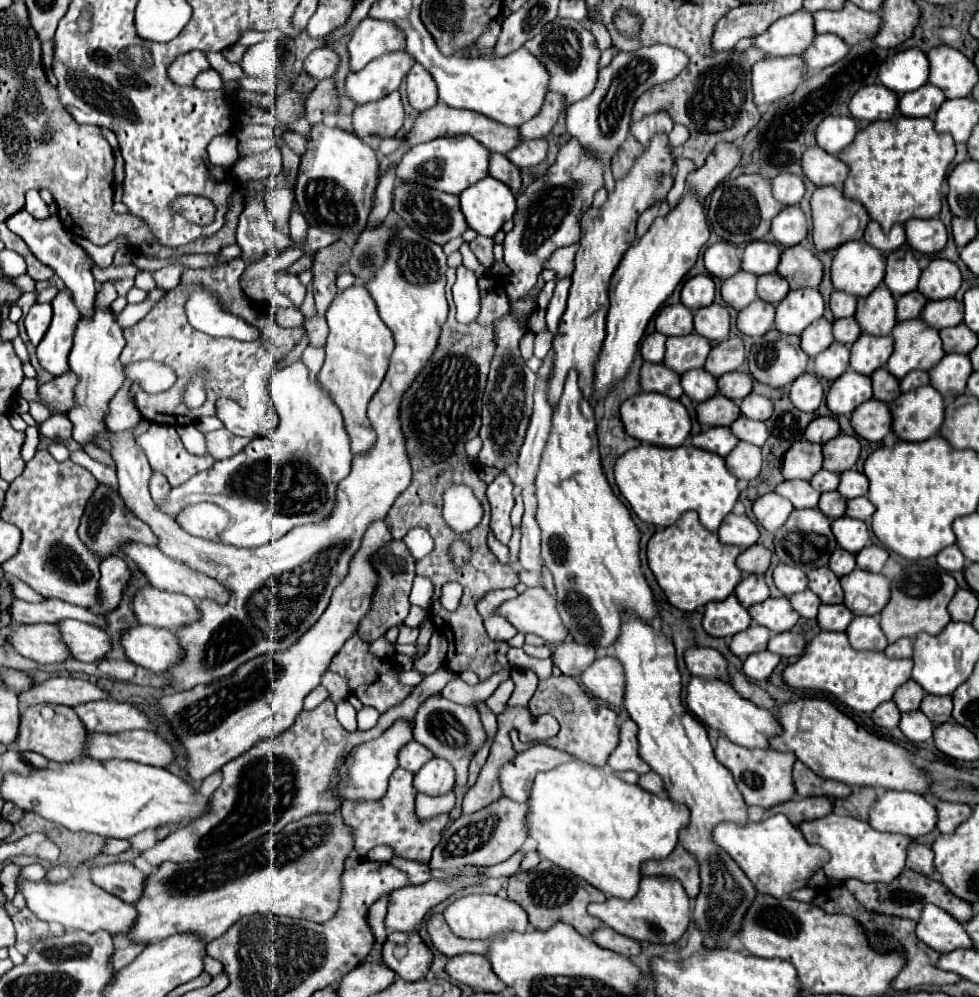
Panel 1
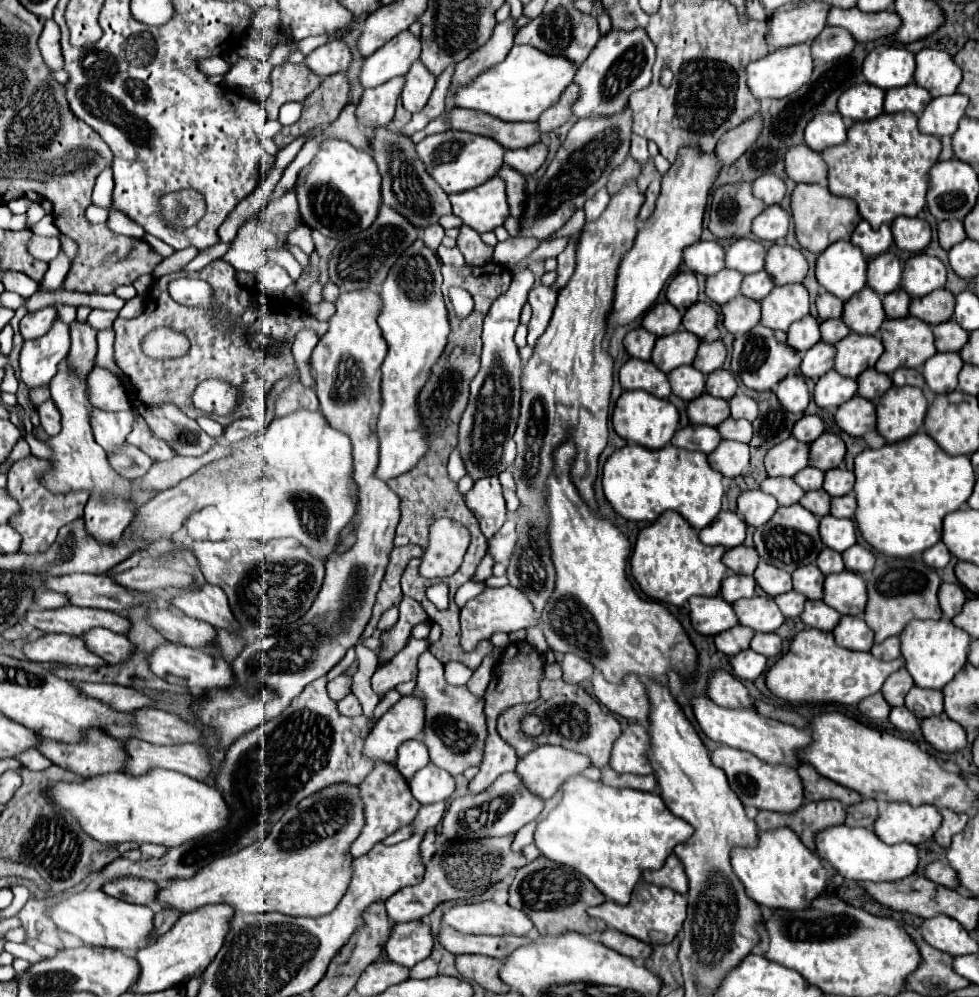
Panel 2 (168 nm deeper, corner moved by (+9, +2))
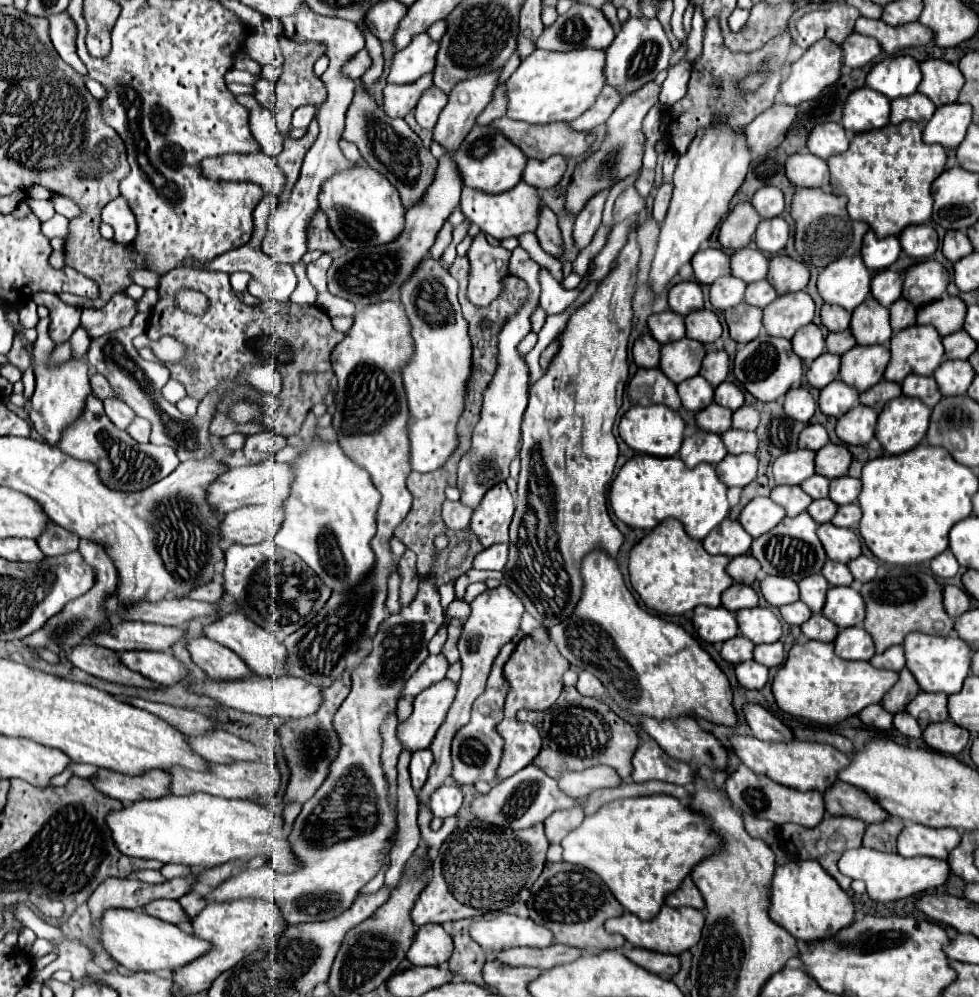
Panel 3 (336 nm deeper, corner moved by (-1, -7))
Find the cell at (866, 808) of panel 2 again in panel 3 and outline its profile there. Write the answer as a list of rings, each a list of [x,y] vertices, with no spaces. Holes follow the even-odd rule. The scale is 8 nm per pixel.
[[[888,817],[886,821],[880,821],[880,823],[872,823],[872,825],[866,827],[862,843],[866,847],[872,847],[872,849],[894,853],[896,851],[896,837],[900,833],[900,827],[904,827],[902,821],[894,819],[894,817]]]

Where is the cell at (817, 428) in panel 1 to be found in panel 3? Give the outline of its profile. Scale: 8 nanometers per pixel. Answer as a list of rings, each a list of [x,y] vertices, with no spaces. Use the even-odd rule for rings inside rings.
[[[808,425],[798,439],[798,445],[802,449],[812,449],[812,451],[822,449],[826,443],[828,443],[828,433],[822,425]]]

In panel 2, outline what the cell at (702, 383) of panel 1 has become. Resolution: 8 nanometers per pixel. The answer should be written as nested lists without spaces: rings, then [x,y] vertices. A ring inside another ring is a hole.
[[[680,366],[678,370],[672,370],[668,374],[672,394],[676,394],[682,400],[694,400],[704,392],[704,376],[694,366]]]

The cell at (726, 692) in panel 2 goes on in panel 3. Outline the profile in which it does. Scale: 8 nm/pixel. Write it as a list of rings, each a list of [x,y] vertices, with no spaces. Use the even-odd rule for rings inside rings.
[[[748,701],[742,707],[744,719],[752,729],[752,735],[758,739],[768,739],[768,741],[780,741],[780,739],[792,739],[792,731],[782,725],[772,713],[768,713],[760,703]]]

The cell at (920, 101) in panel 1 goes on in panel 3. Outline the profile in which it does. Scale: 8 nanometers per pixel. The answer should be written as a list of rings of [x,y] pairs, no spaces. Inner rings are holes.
[[[914,93],[910,97],[892,101],[890,121],[896,125],[910,119],[910,121],[916,121],[918,125],[926,125],[932,119],[934,111],[936,111],[936,105],[926,95]]]

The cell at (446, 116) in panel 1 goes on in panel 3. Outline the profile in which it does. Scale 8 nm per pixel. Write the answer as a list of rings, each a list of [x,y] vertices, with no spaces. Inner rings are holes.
[[[496,119],[490,123],[496,131],[500,131],[504,137],[508,137],[516,147],[524,151],[526,157],[534,159],[548,159],[550,155],[568,155],[576,157],[582,155],[590,143],[594,141],[592,133],[586,133],[586,145],[584,145],[584,133],[572,131],[566,123],[550,123],[548,127],[532,127],[530,123],[516,123],[512,119]]]

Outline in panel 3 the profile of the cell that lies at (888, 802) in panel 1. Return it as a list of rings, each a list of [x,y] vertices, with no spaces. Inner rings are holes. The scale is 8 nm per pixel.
[[[904,821],[904,829],[898,835],[898,853],[902,857],[926,855],[946,859],[958,841],[960,833],[952,827],[932,829],[926,825]]]

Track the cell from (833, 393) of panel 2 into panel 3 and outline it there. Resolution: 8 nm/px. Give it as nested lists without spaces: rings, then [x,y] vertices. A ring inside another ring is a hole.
[[[836,379],[820,391],[818,405],[824,415],[842,417],[844,413],[848,413],[856,405],[856,401],[858,401],[858,391],[850,385],[846,385],[844,381]]]

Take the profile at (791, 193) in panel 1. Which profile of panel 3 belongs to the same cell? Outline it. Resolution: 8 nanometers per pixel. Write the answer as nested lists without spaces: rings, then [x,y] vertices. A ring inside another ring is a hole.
[[[762,187],[752,197],[752,205],[756,207],[762,219],[778,217],[784,211],[784,193],[778,187]]]

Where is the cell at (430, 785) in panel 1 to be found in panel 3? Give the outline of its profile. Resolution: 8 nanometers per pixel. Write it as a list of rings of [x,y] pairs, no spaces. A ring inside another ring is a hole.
[[[446,781],[442,787],[438,787],[430,795],[428,807],[430,807],[434,817],[444,819],[444,817],[456,815],[458,809],[462,807],[462,791],[460,791],[460,787],[456,787],[452,781]]]

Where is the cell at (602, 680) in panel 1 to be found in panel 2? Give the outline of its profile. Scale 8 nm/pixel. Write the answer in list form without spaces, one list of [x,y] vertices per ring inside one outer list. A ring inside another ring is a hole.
[[[600,674],[592,678],[594,696],[614,714],[624,716],[628,720],[638,720],[648,724],[650,716],[650,700],[646,698],[646,686],[632,674],[624,678],[624,684],[616,686],[606,682]]]

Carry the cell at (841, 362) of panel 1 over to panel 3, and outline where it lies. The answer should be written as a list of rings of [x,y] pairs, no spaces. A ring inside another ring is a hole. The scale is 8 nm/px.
[[[822,353],[818,359],[812,361],[806,379],[812,387],[824,389],[828,383],[838,379],[838,373],[840,373],[840,355]]]

